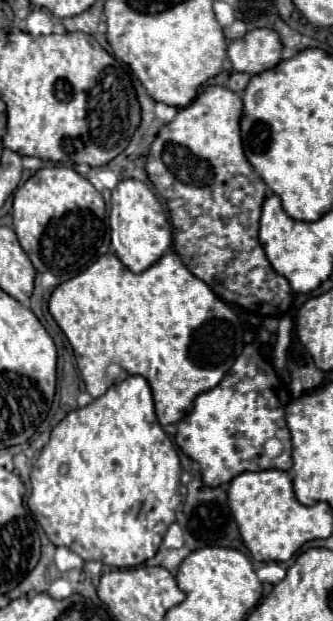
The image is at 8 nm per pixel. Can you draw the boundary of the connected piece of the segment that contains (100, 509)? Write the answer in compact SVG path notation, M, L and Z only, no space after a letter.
M131 375L125 381L109 387L109 391L105 395L101 395L87 407L71 411L51 431L51 439L43 447L43 451L31 471L31 485L33 485L33 491L31 491L31 497L27 499L29 501L27 505L29 505L31 513L37 517L39 525L45 529L45 533L53 545L57 545L57 547L63 545L63 547L75 551L77 555L81 555L85 561L101 561L111 567L135 567L135 565L151 559L157 553L165 531L169 529L171 523L175 523L175 513L181 503L181 465L179 465L179 457L177 457L177 451L175 451L171 439L167 437L167 433L161 429L161 425L157 421L155 407L153 407L153 395L151 395L151 387L149 387L147 379L141 375Z

